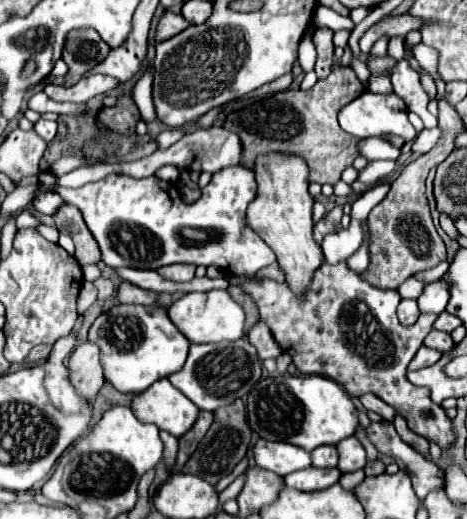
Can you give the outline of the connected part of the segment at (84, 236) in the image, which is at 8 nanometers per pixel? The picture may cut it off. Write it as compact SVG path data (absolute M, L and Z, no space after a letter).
M64 202L56 212L54 212L54 224L60 232L70 234L70 238L74 240L76 248L98 248L96 240L92 238L90 230L86 228L82 214L76 206Z

